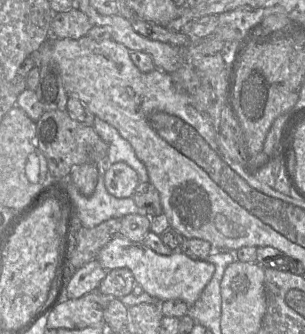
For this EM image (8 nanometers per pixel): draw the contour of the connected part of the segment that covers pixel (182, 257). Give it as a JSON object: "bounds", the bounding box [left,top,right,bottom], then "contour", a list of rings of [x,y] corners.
{"bounds":[95,235,215,306],"contour":[[[120,235],[102,247],[95,259],[106,270],[129,269],[136,283],[157,301],[179,299],[188,306],[199,299],[215,272],[215,266],[206,260],[191,259],[179,250],[173,250],[170,255],[160,255],[145,246],[143,242],[133,242]]]}

